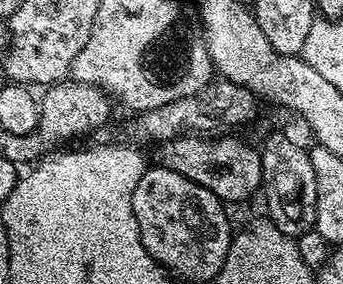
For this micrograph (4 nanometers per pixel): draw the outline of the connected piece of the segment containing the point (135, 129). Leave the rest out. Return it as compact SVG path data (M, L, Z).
M211 80L192 96L180 96L180 100L172 100L172 104L160 104L160 108L137 111L133 115L134 122L128 123L126 130L138 144L161 144L195 132L230 132L233 126L240 125L257 112L258 102L259 95L253 94L247 86L225 80Z

